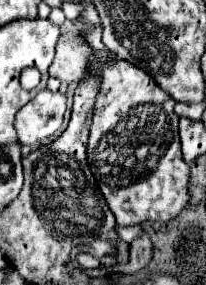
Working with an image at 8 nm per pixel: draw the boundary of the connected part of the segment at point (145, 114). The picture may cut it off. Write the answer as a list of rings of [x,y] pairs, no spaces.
[[[125,60],[103,64],[103,88],[95,104],[95,116],[91,124],[91,136],[87,146],[87,158],[95,180],[107,200],[107,206],[117,218],[119,226],[139,226],[145,220],[169,222],[179,216],[189,200],[189,166],[181,158],[181,146],[177,136],[179,116],[173,112],[175,100],[167,102],[167,92],[151,80],[151,76]]]

